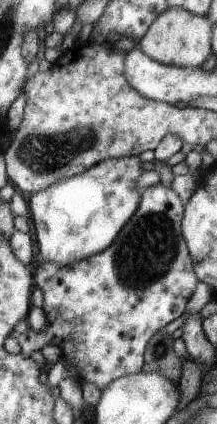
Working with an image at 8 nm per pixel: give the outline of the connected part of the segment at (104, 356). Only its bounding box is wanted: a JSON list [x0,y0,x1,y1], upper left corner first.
[16,183,199,390]

